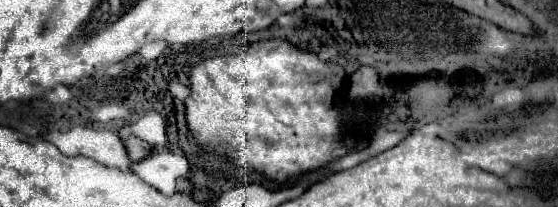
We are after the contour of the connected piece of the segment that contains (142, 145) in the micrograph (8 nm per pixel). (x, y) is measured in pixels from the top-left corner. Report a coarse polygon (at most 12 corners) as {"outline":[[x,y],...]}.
{"outline":[[135,135],[123,139],[129,161],[141,161],[151,145]]}

